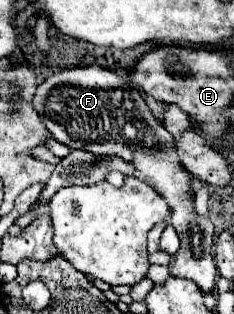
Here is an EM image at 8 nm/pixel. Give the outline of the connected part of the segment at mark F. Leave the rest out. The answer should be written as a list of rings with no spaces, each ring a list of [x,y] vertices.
[[[93,64],[87,68],[63,70],[49,76],[43,84],[37,86],[35,110],[57,142],[69,148],[93,152],[97,156],[119,156],[141,172],[141,176],[155,188],[155,192],[171,206],[169,222],[181,240],[181,248],[169,262],[169,272],[177,278],[193,280],[203,290],[203,294],[213,294],[217,282],[217,268],[211,256],[213,222],[195,212],[191,198],[191,174],[183,168],[177,156],[175,138],[151,114],[137,90],[137,86],[119,76],[111,80],[109,70],[101,70],[97,64]]]

